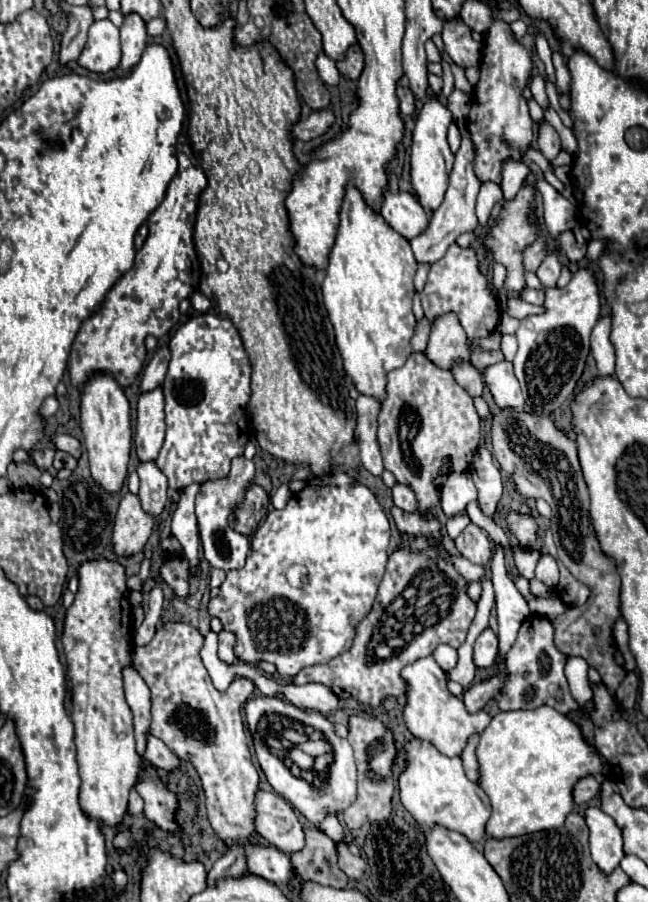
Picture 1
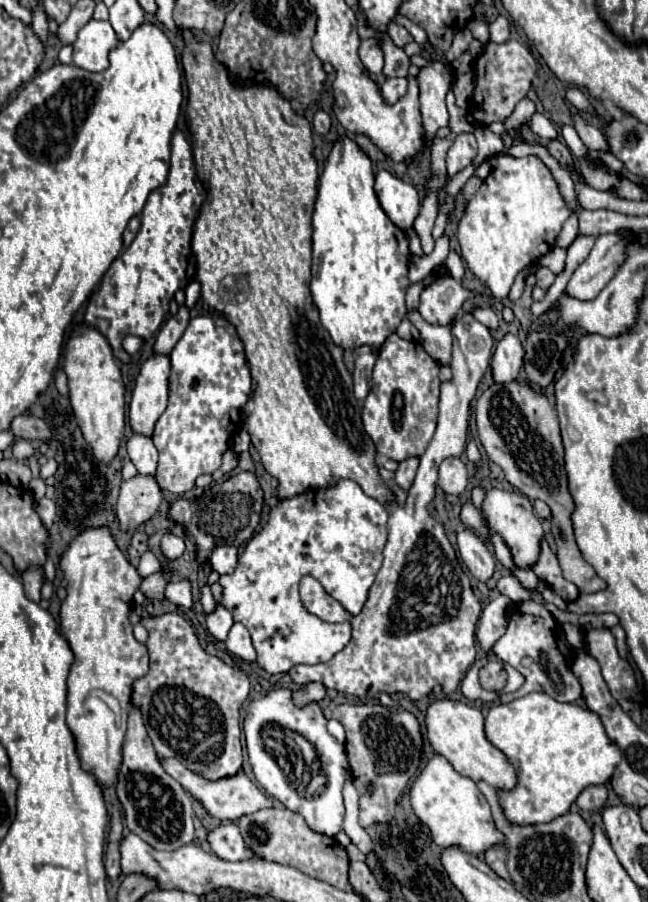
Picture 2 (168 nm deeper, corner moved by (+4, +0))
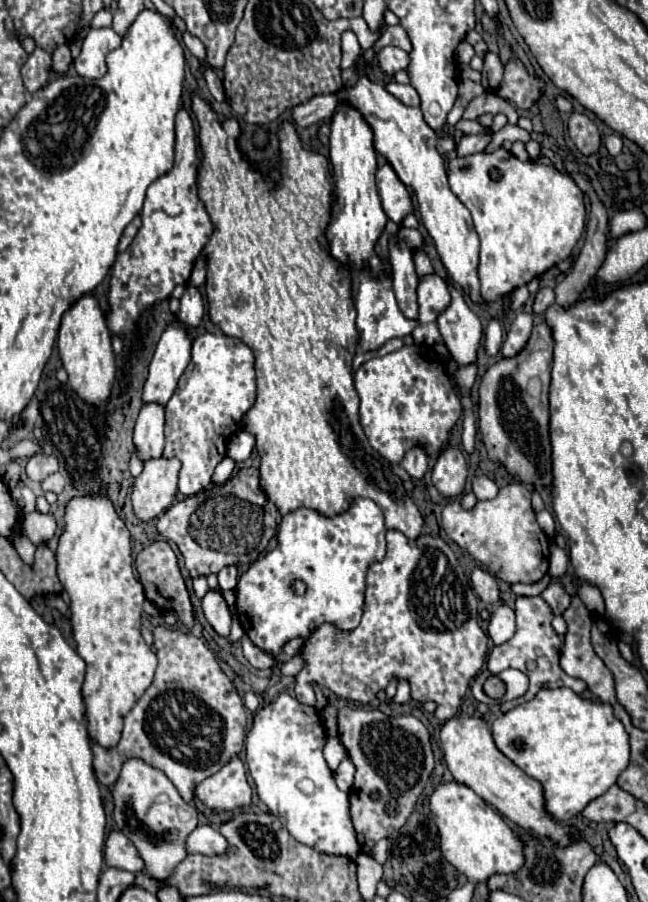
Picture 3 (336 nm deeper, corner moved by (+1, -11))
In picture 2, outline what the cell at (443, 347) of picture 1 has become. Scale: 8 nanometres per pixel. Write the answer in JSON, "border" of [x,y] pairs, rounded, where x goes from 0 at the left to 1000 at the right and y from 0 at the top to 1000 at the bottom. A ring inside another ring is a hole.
{"border":[[[677,307],[650,323],[647,347],[668,360],[693,360],[696,354],[711,347],[715,334],[724,329],[727,325],[708,312],[699,307]]]}

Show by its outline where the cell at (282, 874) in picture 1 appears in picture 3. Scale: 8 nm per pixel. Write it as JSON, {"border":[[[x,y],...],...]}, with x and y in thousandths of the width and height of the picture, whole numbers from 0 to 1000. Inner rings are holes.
{"border":[[[306,916],[293,927],[290,927],[290,945],[293,947],[349,947],[352,933],[343,929],[336,920],[327,920],[327,916]]]}

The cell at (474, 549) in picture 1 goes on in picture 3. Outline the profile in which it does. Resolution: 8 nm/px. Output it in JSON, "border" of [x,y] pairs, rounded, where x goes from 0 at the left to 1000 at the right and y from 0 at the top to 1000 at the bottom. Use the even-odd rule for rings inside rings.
{"border":[[[735,627],[728,632],[728,650],[731,656],[750,667],[750,670],[762,670],[769,667],[769,645],[765,639],[741,627]]]}

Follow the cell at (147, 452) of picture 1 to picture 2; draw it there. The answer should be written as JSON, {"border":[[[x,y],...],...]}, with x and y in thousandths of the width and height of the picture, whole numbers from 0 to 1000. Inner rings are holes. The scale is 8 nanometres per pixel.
{"border":[[[236,391],[208,420],[205,442],[199,449],[202,473],[208,480],[233,482],[242,465],[258,451],[258,425],[261,425],[261,394]]]}

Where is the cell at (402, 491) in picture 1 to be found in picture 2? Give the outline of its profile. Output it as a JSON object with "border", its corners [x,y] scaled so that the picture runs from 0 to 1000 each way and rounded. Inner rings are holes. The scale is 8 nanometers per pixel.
{"border":[[[628,507],[625,511],[616,513],[616,520],[610,522],[610,533],[616,535],[616,540],[622,540],[625,544],[634,540],[644,518],[647,518],[647,507]]]}

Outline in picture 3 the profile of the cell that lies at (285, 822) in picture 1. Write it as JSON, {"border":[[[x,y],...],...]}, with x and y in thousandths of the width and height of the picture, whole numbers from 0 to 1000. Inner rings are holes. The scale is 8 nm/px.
{"border":[[[361,840],[340,856],[299,871],[299,885],[330,902],[389,894],[389,874],[370,840]]]}

